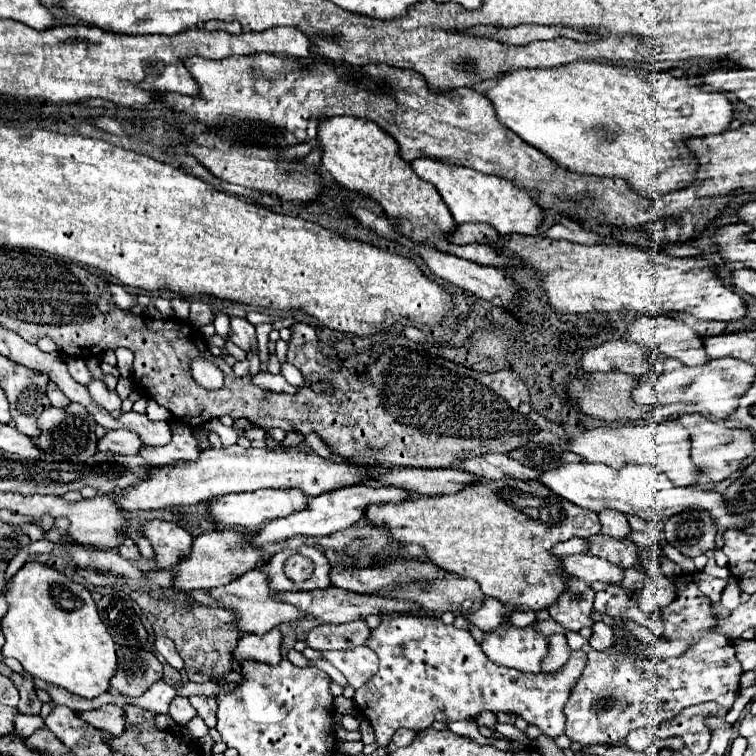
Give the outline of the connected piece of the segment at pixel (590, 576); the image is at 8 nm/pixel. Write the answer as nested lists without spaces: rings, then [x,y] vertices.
[[[579,554],[579,556],[563,556],[563,568],[569,576],[573,578],[579,578],[579,580],[585,580],[585,582],[609,582],[609,584],[615,584],[615,582],[621,582],[623,580],[623,568],[603,560],[603,558],[597,558],[597,556],[591,556],[591,554]]]

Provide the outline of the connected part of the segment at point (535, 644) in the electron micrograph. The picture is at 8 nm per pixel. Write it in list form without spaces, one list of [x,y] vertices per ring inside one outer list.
[[[499,626],[495,628],[491,634],[485,634],[483,640],[483,652],[487,654],[487,658],[491,662],[495,662],[497,666],[505,666],[505,668],[515,668],[521,672],[541,672],[541,660],[547,654],[547,638],[539,636],[531,626],[527,628],[515,628],[515,626]]]

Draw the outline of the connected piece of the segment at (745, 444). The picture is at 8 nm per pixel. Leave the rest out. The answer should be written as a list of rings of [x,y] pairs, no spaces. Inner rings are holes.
[[[699,420],[697,424],[689,426],[689,432],[691,432],[691,442],[693,442],[691,458],[703,470],[703,474],[713,482],[727,480],[731,474],[741,470],[741,462],[745,458],[749,458],[753,454],[753,450],[755,450],[753,434],[749,430],[745,430],[745,428],[729,428],[725,424]]]

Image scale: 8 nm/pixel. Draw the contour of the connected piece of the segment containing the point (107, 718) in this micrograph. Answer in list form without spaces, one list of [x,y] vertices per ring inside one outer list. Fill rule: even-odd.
[[[113,704],[101,706],[93,712],[83,712],[81,718],[99,730],[109,730],[113,736],[121,736],[125,732],[125,710]]]

